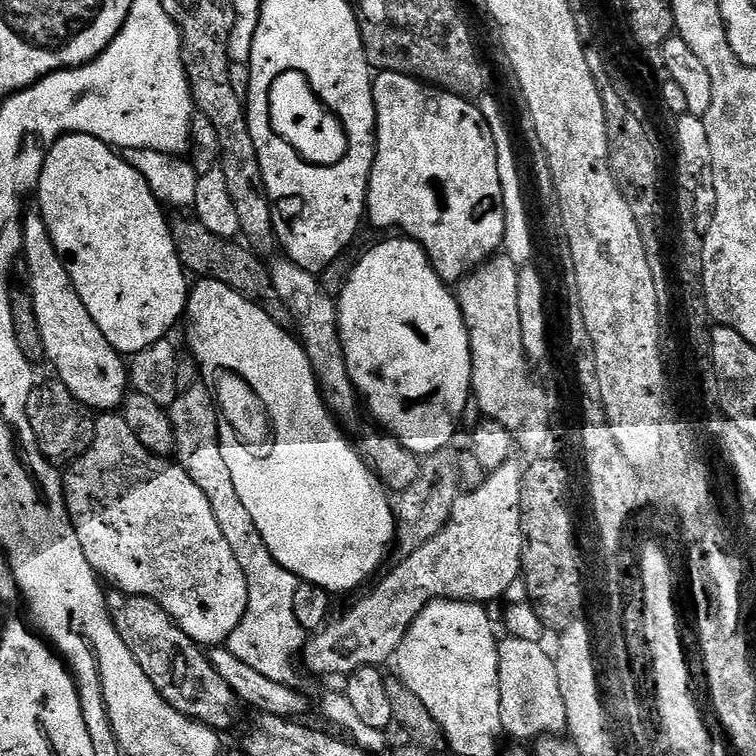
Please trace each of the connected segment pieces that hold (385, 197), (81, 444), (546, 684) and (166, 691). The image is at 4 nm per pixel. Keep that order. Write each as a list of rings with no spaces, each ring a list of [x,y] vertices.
[[[380,72],[372,81],[372,97],[376,107],[376,160],[372,164],[372,177],[368,180],[367,223],[376,228],[401,228],[407,239],[416,241],[432,262],[432,269],[445,282],[460,282],[475,271],[501,247],[503,242],[503,192],[498,176],[498,154],[495,150],[494,134],[483,117],[482,110],[471,99],[455,96],[442,88],[429,86],[413,76],[403,76],[397,72]]]
[[[51,378],[45,384],[37,383],[32,389],[26,414],[30,418],[30,426],[40,444],[40,453],[53,465],[67,465],[77,460],[94,442],[96,433],[96,416],[81,400],[74,398],[70,390],[59,378]]]
[[[513,635],[507,639],[501,639],[498,644],[501,729],[528,742],[542,735],[563,733],[568,726],[568,711],[558,686],[553,657],[544,653],[543,643]]]
[[[112,590],[107,593],[108,613],[116,627],[116,633],[122,638],[126,650],[134,654],[135,661],[142,666],[142,671],[150,682],[154,684],[154,689],[182,715],[188,716],[198,723],[205,724],[206,727],[217,731],[224,731],[224,728],[231,726],[236,714],[238,701],[235,693],[230,690],[229,684],[221,678],[221,675],[214,669],[212,663],[208,661],[208,653],[203,647],[196,645],[188,635],[176,625],[176,620],[158,602],[154,602],[145,596],[131,596],[128,592]]]

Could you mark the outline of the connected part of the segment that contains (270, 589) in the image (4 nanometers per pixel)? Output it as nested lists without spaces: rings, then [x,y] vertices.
[[[197,382],[193,388],[185,387],[181,391],[167,409],[167,414],[176,435],[175,459],[180,467],[186,470],[186,474],[194,478],[202,494],[206,494],[214,510],[214,518],[218,518],[218,526],[222,526],[222,534],[226,534],[226,542],[230,542],[230,550],[234,550],[234,558],[238,558],[238,566],[242,566],[242,574],[246,574],[248,609],[242,622],[238,622],[234,634],[230,634],[226,647],[232,651],[234,658],[242,658],[242,662],[258,670],[258,674],[279,684],[295,685],[298,654],[303,653],[306,643],[306,633],[302,630],[302,626],[298,626],[298,618],[294,618],[294,594],[299,590],[301,581],[297,580],[294,574],[290,574],[290,570],[283,568],[270,554],[266,542],[262,542],[262,534],[258,534],[258,526],[254,526],[254,518],[250,518],[246,506],[242,506],[242,498],[238,498],[238,490],[234,490],[234,478],[230,478],[230,470],[226,470],[226,458],[222,458],[222,435],[220,436],[219,424],[221,421],[218,419],[216,401],[207,387]]]

